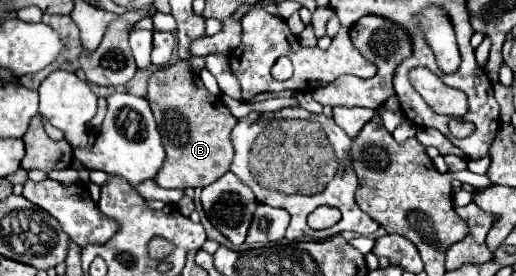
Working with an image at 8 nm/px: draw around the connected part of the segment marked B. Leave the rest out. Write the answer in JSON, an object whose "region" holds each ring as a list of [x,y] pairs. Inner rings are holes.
{"region":[[[185,60],[173,66],[159,68],[149,78],[147,100],[151,104],[161,142],[165,146],[167,158],[155,184],[161,188],[203,188],[223,176],[233,160],[233,144],[229,134],[237,120],[223,106],[219,96],[213,96],[193,74]]]}

